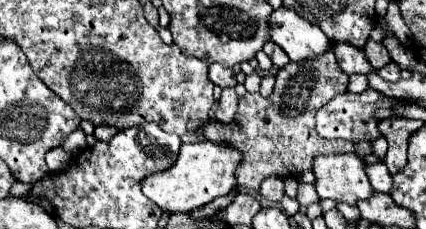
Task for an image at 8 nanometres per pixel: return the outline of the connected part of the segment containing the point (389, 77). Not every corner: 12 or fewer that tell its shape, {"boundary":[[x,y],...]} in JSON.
{"boundary":[[389,62],[377,70],[383,80],[399,82],[401,68],[395,62]]}

